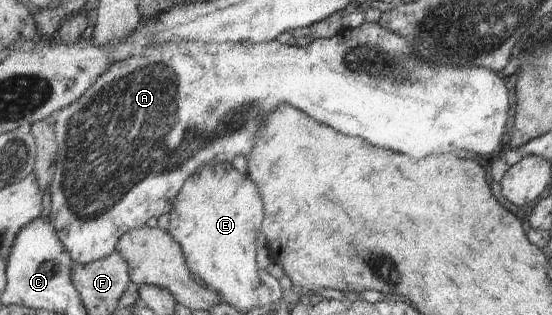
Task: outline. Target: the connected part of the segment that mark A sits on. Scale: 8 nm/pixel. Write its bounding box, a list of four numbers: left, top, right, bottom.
[50,20,509,265]

